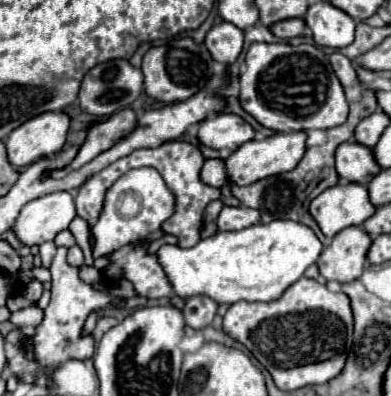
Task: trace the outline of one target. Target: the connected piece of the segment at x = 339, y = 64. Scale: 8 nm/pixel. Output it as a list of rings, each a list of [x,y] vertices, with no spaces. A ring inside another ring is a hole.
[[[340,52],[332,54],[332,56],[330,56],[330,62],[332,62],[332,68],[334,68],[334,72],[336,72],[336,76],[340,78],[340,82],[342,82],[344,88],[360,84],[354,64],[352,64],[344,54],[340,54]]]

